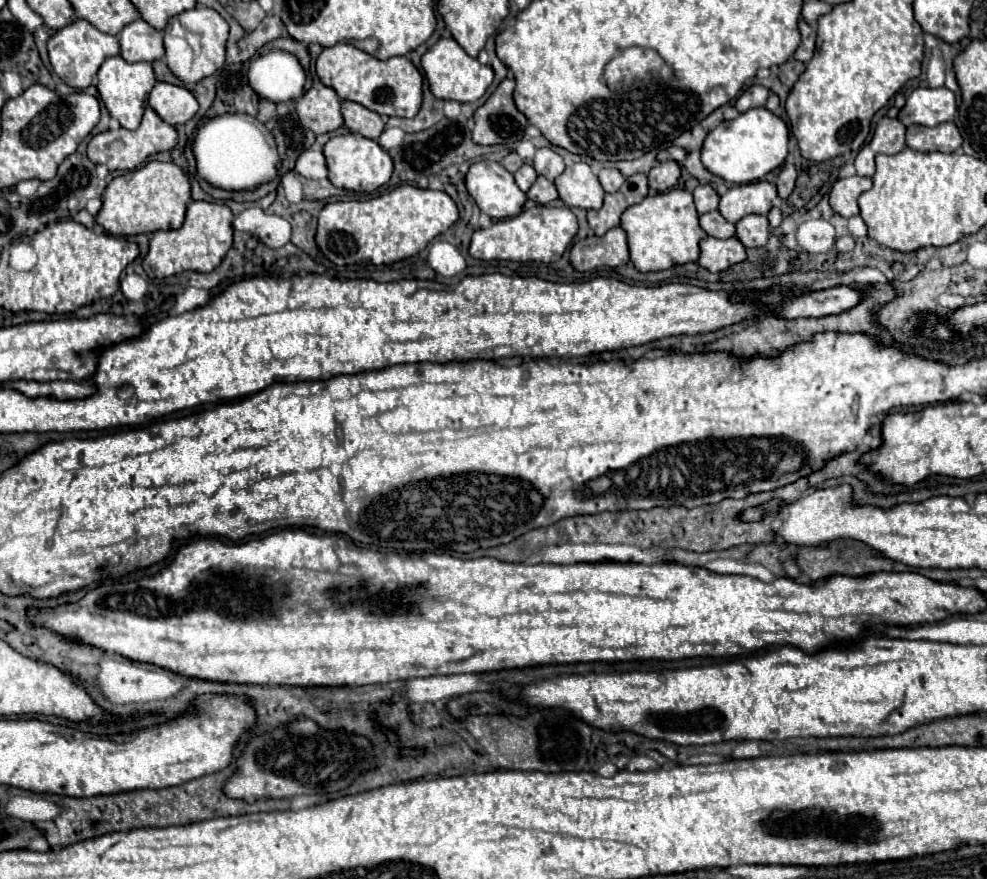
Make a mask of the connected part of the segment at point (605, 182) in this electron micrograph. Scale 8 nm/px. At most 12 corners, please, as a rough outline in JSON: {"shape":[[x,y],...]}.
{"shape":[[602,168],[598,178],[606,192],[616,192],[624,176],[616,168]]}

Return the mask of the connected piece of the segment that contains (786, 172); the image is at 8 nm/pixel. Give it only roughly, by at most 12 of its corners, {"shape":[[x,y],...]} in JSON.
{"shape":[[786,160],[776,176],[778,196],[788,198],[794,190],[796,168]]}

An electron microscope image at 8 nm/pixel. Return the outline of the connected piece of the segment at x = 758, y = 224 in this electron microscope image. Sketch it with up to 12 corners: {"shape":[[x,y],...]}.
{"shape":[[748,214],[736,222],[746,248],[764,246],[770,236],[766,216]]}

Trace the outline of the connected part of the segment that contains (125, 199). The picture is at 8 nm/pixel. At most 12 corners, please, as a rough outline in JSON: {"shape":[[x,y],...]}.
{"shape":[[174,162],[116,176],[96,222],[114,236],[176,230],[190,182]]}

